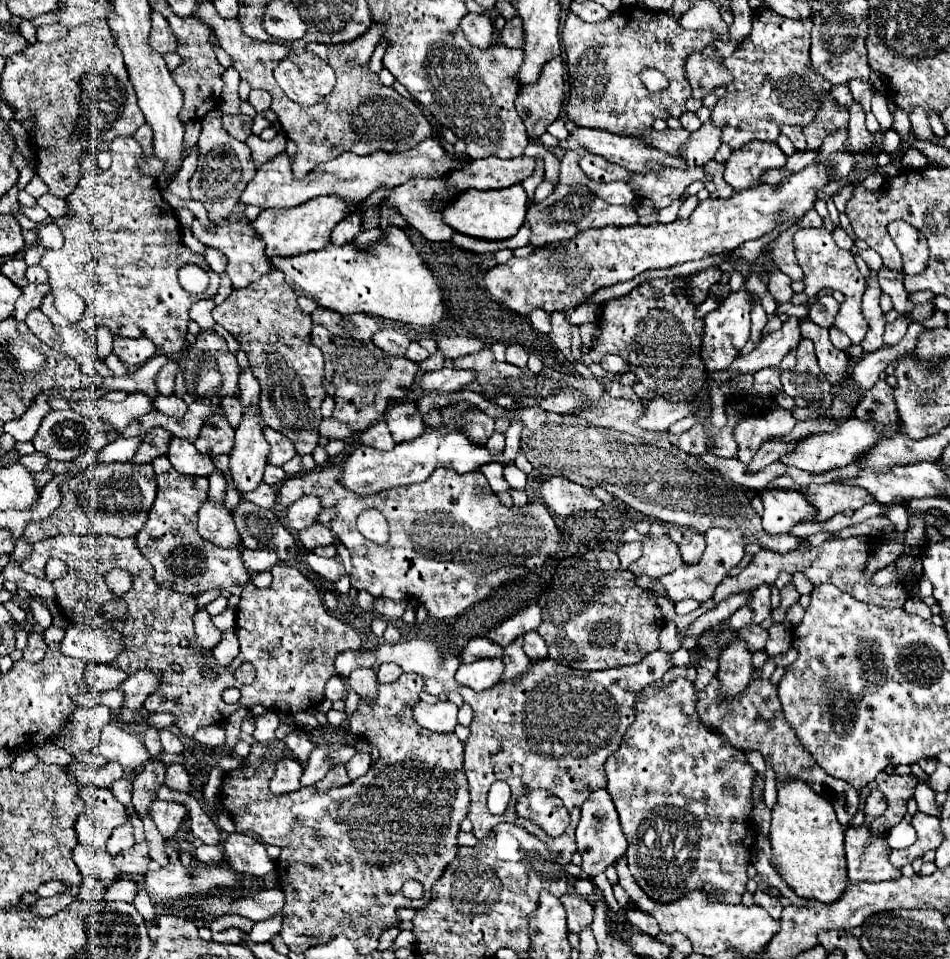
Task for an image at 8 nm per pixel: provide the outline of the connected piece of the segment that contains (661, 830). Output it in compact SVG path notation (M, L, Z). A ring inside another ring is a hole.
M677 678L665 690L655 686L643 688L637 694L637 718L633 726L629 726L619 750L605 762L607 792L613 798L629 842L625 854L629 870L639 888L661 904L675 902L693 890L743 894L747 866L755 848L755 832L749 826L755 770L745 762L741 750L729 746L721 734L701 726L695 702L697 692L687 678Z

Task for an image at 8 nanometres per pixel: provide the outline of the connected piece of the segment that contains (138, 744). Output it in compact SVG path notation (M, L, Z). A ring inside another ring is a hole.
M113 722L103 728L101 740L93 752L109 762L119 762L125 772L139 772L151 758L139 738L121 730Z

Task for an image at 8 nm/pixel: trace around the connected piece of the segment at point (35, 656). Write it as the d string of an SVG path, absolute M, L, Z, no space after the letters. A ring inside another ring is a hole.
M31 632L31 634L29 634L27 648L23 650L23 658L33 664L33 662L43 660L45 652L47 652L47 646L45 646L45 642L43 642L43 636L37 634L37 632Z

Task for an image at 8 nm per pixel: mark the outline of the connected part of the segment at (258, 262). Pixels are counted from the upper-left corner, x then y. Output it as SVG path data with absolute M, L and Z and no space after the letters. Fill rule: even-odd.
M195 218L191 224L191 232L199 242L203 242L209 248L219 250L227 258L227 274L233 280L233 288L243 288L245 284L261 278L263 274L271 270L271 262L265 258L265 242L261 242L253 234L253 228L249 226L249 222L229 222L223 226L211 224L207 228L207 226L201 226L199 220Z

